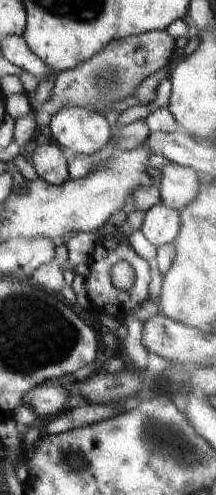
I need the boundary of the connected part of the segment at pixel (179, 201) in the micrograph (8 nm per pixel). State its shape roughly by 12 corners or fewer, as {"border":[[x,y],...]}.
{"border":[[174,163],[159,168],[161,202],[184,208],[198,192],[200,175]]}

